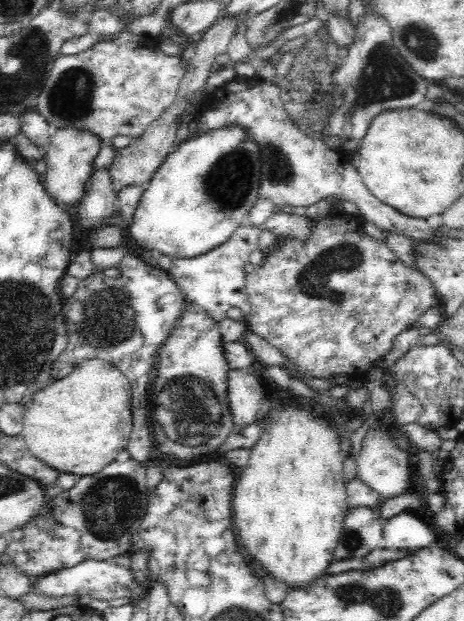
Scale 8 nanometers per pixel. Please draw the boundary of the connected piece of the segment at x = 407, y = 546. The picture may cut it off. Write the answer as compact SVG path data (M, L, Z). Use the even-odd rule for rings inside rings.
M400 512L384 521L382 530L383 548L395 551L403 550L403 553L410 554L417 552L419 549L427 548L435 540L436 536L427 527L427 523L424 520L418 519L413 512Z

